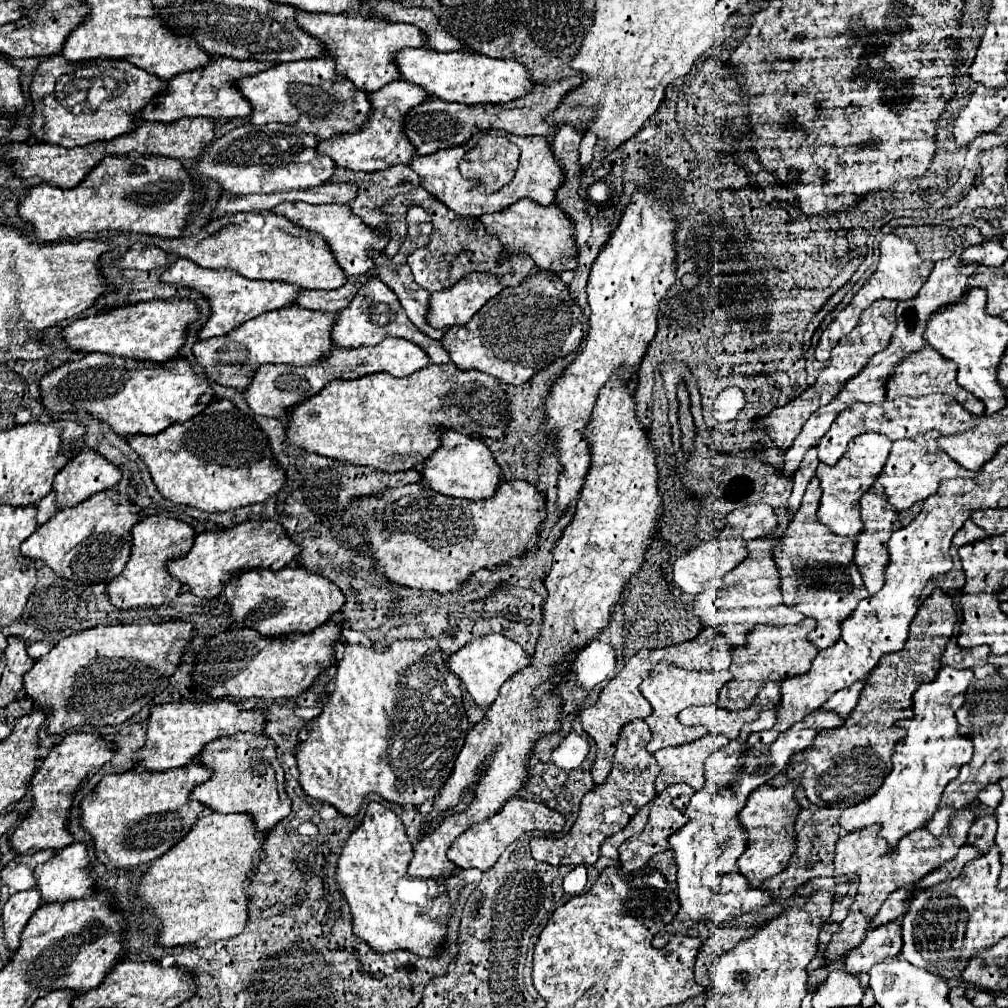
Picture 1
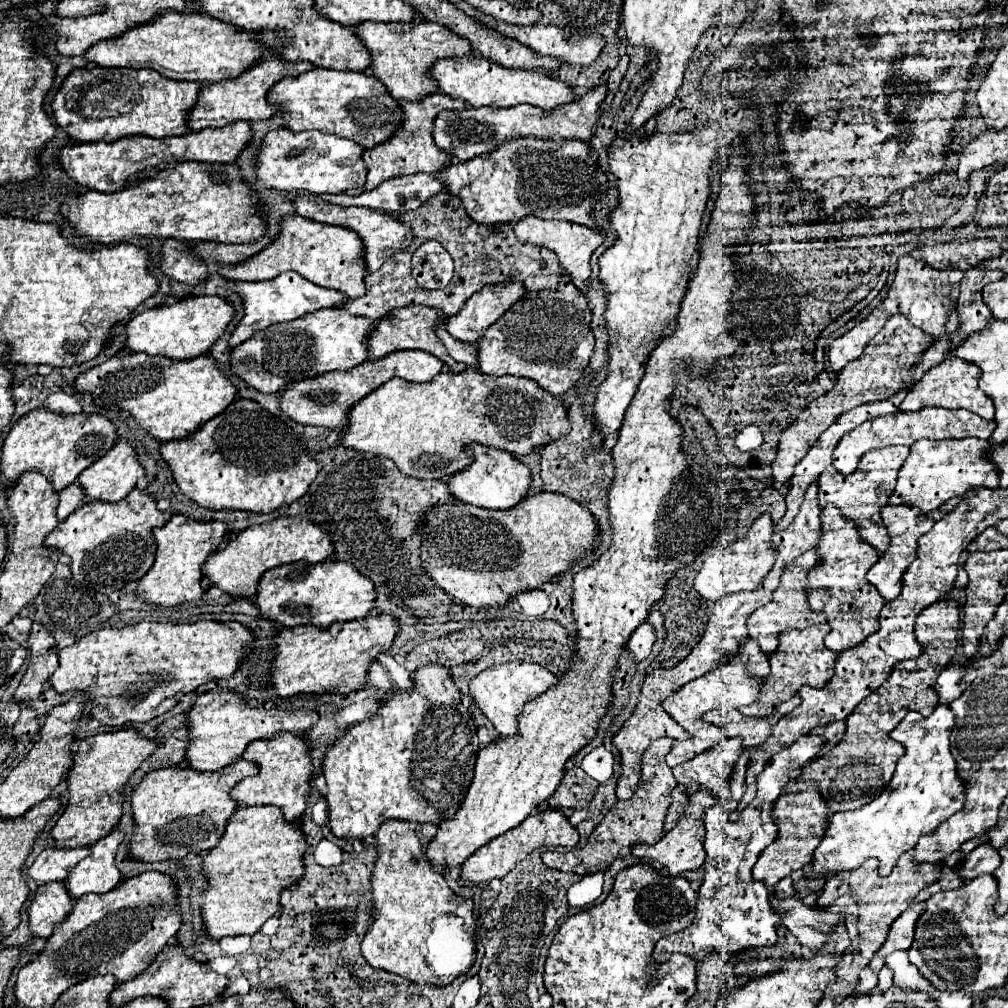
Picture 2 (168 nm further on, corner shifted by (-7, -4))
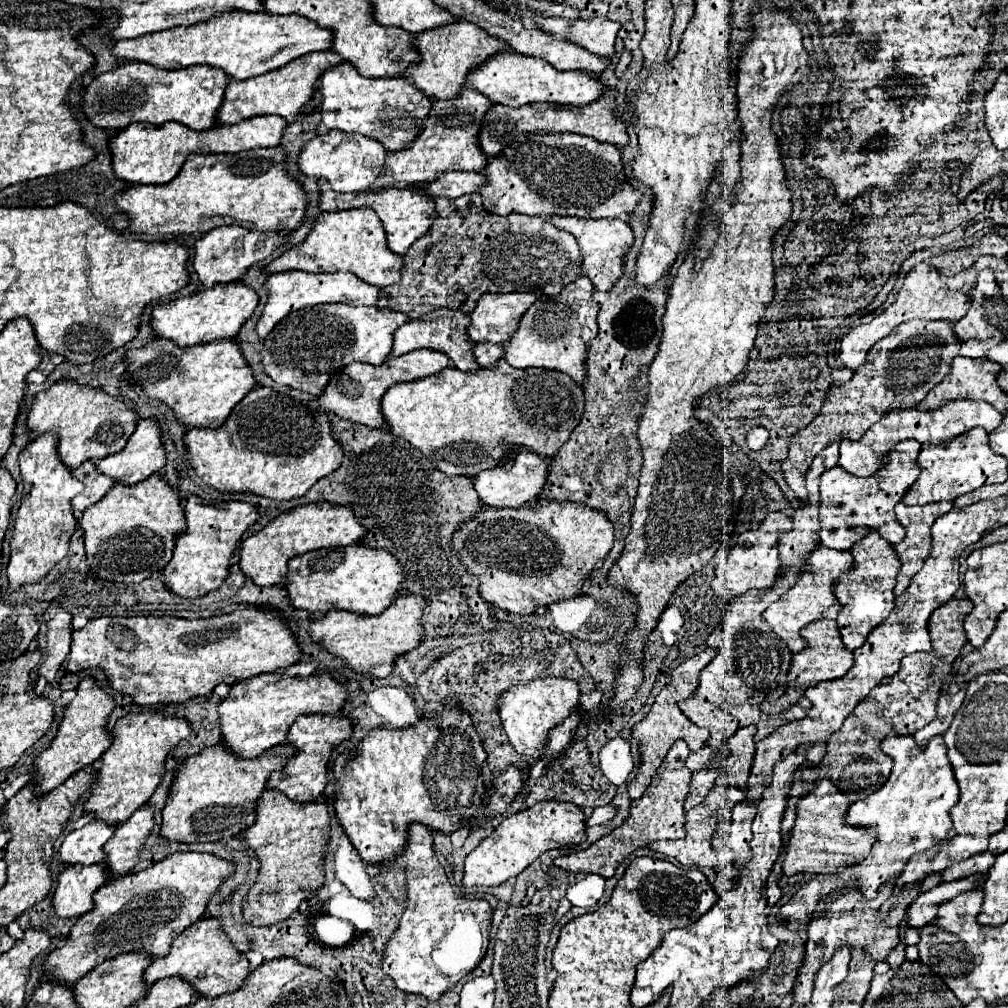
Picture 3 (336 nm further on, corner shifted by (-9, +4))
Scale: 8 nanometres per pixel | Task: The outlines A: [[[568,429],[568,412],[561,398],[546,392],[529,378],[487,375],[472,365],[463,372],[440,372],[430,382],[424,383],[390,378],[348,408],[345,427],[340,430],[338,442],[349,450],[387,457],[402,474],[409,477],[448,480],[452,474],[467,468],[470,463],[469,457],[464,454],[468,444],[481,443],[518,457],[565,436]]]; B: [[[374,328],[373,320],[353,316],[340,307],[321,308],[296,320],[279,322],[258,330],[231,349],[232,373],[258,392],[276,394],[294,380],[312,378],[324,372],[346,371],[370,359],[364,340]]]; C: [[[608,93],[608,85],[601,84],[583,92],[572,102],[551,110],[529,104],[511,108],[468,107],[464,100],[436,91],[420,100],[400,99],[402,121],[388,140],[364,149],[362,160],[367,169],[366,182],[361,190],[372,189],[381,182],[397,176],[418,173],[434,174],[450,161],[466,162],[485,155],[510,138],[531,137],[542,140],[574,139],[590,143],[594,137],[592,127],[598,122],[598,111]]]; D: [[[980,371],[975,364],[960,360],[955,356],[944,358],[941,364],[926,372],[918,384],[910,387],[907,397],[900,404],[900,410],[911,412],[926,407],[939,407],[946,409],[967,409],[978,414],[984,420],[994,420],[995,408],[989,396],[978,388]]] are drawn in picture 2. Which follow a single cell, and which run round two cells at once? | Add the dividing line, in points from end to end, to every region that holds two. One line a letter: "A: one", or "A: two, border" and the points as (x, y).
A: one
B: one
C: two, border (468, 107), (440, 110), (432, 121), (431, 134), (434, 142), (453, 159)
D: one

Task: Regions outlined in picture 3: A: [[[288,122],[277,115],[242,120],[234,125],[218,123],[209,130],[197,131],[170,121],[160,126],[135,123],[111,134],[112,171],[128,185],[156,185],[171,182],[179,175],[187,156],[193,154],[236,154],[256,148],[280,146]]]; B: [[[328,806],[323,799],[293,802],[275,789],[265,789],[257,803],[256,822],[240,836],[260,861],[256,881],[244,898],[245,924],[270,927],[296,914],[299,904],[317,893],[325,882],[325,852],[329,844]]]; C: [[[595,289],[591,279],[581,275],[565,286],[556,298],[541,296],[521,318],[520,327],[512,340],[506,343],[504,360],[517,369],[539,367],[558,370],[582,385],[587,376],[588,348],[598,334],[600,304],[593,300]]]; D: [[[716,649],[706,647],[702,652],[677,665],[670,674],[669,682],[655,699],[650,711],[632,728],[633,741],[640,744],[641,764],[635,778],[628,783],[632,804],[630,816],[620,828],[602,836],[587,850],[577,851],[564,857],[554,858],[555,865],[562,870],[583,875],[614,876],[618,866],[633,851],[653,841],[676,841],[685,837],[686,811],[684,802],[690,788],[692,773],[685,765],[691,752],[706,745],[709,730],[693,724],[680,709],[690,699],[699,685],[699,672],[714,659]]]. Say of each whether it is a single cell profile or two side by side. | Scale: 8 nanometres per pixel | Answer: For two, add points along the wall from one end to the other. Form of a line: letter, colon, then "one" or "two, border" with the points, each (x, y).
A: one
B: one
C: one
D: two, border (691, 751), (684, 741), (679, 739), (668, 750), (643, 795), (632, 801)

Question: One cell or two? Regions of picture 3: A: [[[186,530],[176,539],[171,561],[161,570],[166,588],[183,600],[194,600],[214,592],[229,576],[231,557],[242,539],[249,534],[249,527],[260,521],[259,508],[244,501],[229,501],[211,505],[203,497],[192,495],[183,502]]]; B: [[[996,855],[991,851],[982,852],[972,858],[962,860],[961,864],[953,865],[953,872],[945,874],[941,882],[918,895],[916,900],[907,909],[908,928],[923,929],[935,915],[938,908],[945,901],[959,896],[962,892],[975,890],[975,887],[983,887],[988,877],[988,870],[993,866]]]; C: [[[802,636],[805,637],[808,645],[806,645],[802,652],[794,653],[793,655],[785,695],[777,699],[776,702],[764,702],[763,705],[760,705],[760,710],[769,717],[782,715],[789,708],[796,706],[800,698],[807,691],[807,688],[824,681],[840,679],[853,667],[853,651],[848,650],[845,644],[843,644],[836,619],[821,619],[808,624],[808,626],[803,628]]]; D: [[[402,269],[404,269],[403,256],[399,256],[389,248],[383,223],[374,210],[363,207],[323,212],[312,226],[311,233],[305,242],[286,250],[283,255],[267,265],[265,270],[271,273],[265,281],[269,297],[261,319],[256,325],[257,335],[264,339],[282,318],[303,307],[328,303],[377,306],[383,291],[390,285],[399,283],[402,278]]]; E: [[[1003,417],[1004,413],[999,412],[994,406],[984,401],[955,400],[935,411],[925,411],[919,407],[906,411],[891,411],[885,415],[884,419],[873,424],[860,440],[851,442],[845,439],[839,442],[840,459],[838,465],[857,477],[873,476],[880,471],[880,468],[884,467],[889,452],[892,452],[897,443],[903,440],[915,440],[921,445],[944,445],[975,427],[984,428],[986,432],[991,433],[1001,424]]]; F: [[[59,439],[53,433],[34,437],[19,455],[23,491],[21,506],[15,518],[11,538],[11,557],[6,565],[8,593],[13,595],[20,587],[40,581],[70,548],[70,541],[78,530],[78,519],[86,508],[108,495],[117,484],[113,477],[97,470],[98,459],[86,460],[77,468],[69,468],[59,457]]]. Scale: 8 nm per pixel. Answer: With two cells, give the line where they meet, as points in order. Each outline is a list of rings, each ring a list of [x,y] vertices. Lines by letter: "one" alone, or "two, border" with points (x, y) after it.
A: one
B: two, border (987, 873), (973, 873), (945, 882)
C: one
D: two, border (271, 273), (291, 269), (308, 272), (351, 271), (367, 283), (378, 285), (384, 290)
E: one
F: two, border (72, 469), (72, 473), (84, 485), (83, 490), (71, 500), (73, 515), (77, 519)

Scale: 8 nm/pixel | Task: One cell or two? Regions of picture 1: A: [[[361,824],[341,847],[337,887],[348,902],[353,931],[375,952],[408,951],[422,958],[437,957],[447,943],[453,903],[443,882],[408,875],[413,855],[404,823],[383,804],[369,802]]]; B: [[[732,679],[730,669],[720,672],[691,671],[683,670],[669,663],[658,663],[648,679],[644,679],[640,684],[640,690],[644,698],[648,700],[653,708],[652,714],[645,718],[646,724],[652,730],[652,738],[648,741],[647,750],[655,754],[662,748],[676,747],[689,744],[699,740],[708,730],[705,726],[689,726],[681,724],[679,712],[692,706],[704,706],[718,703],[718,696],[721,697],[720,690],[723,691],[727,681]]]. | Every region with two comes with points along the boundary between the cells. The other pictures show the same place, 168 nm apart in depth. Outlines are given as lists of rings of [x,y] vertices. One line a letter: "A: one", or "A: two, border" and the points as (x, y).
A: one
B: one

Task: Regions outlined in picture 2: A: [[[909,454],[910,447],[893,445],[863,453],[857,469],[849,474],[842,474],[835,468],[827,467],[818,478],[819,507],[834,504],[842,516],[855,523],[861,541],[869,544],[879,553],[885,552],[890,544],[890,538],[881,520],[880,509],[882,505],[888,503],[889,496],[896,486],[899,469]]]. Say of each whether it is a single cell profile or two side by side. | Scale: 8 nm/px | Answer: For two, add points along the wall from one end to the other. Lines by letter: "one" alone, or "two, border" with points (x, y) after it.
A: one

